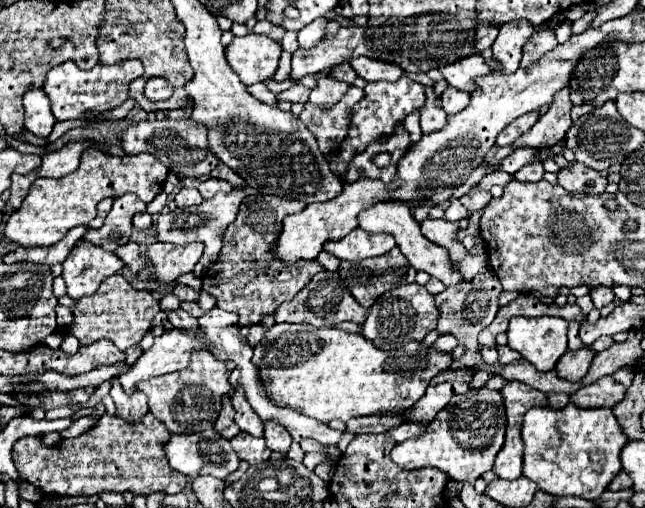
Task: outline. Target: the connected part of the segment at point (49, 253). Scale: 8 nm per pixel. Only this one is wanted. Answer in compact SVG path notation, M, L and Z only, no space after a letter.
M78 225L76 229L70 229L68 235L52 247L16 247L8 255L4 255L4 263L8 265L18 263L18 261L30 261L30 263L40 263L40 265L64 263L70 249L82 239L86 231L88 231L86 225Z

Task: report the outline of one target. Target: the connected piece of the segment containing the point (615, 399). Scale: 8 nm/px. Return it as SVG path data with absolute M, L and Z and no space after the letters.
M604 377L592 385L580 387L576 393L570 395L570 401L582 409L614 407L624 399L624 395L626 395L626 387L622 387L612 377Z

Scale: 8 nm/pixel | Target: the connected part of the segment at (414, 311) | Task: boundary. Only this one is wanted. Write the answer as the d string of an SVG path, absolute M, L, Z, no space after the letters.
M418 283L400 285L388 293L384 293L368 311L368 319L362 325L362 335L372 341L378 349L394 351L406 345L408 341L422 341L426 333L436 327L438 309L434 303L434 295L426 291L426 287Z

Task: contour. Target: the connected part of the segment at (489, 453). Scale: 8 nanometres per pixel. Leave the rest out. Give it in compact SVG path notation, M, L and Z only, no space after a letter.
M470 389L466 395L452 397L448 409L442 409L430 423L428 433L418 439L408 439L392 449L392 461L402 469L436 467L454 481L474 481L492 469L498 451L504 445L506 413L500 391Z

